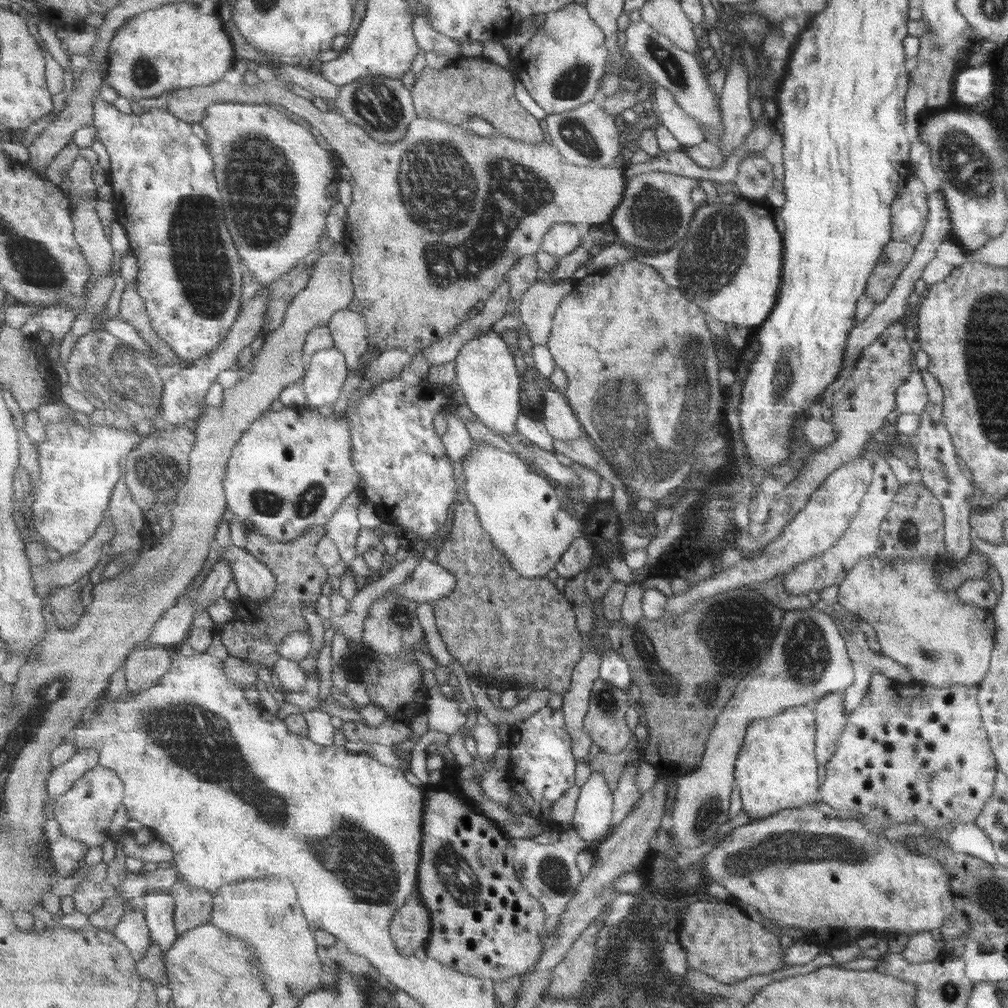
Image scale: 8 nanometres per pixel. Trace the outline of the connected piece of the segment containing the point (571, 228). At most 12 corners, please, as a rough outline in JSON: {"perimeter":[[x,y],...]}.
{"perimeter":[[558,223],[543,248],[559,259],[581,248],[584,227]]}

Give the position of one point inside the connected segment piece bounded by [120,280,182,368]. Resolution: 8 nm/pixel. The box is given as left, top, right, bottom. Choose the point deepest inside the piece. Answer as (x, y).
(134, 309)

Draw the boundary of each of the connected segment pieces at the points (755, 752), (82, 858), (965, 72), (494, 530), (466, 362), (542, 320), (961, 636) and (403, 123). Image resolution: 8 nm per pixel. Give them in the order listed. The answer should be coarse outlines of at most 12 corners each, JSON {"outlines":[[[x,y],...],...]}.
{"outlines":[[[815,713],[746,728],[742,810],[759,820],[819,800]],[[47,822],[57,877],[77,875],[91,846]],[[994,63],[960,68],[954,100],[972,107],[996,88]],[[476,441],[468,501],[526,578],[557,570],[586,524],[550,478]],[[502,334],[470,339],[456,364],[469,408],[503,438],[525,397]],[[538,280],[518,304],[534,345],[547,345],[570,281]],[[875,555],[838,604],[933,687],[978,685],[989,609],[937,583],[943,559]],[[374,74],[332,107],[402,141],[419,119],[401,79]]]}

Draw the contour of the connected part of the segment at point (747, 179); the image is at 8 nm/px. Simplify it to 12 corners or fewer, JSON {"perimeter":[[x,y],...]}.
{"perimeter":[[752,154],[735,183],[744,201],[765,198],[775,181],[770,162]]}

